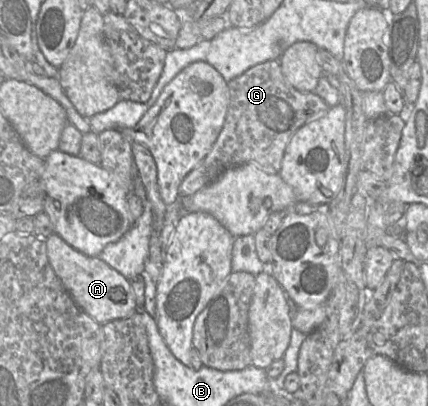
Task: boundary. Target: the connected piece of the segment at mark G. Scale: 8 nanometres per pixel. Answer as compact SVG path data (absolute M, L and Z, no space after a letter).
M279 60L257 64L228 82L229 104L222 130L206 157L183 179L179 196L190 197L218 178L229 168L254 163L268 173L278 173L287 144L294 133L315 117L325 113L330 106L314 91L295 89L284 77Z

